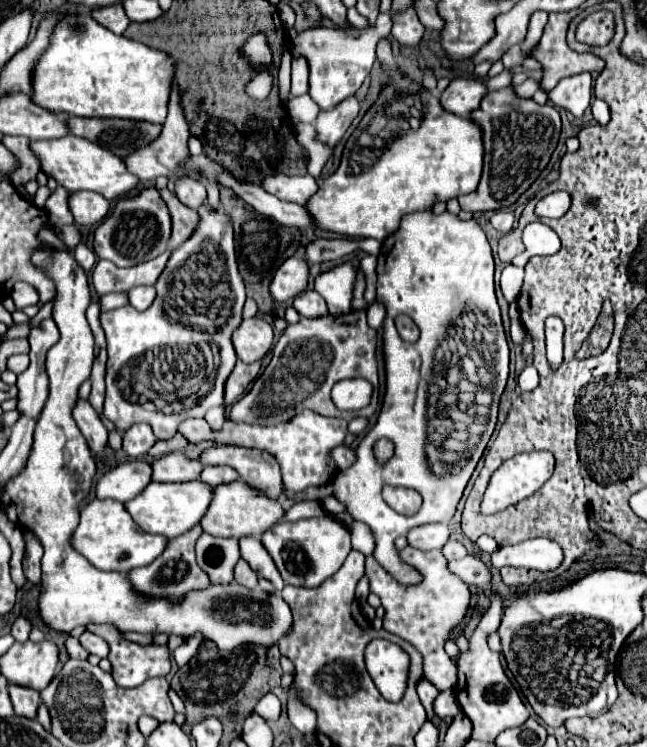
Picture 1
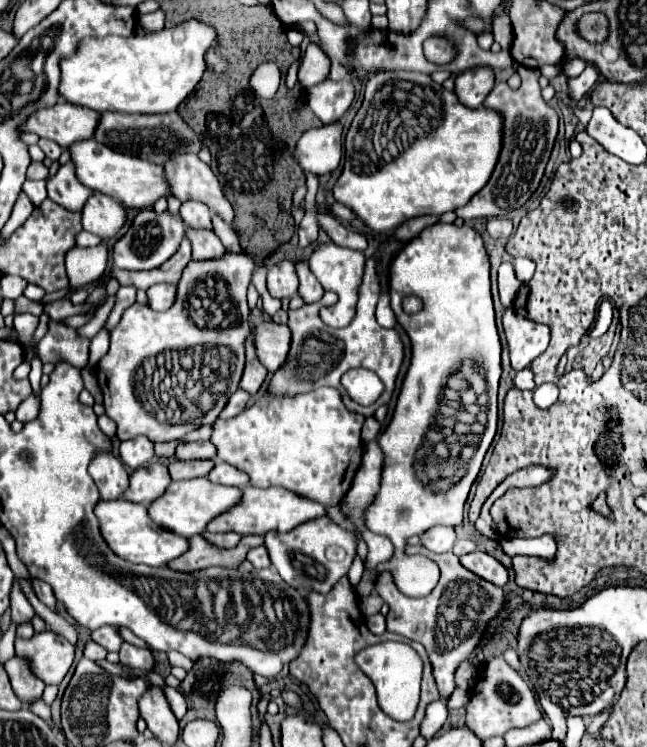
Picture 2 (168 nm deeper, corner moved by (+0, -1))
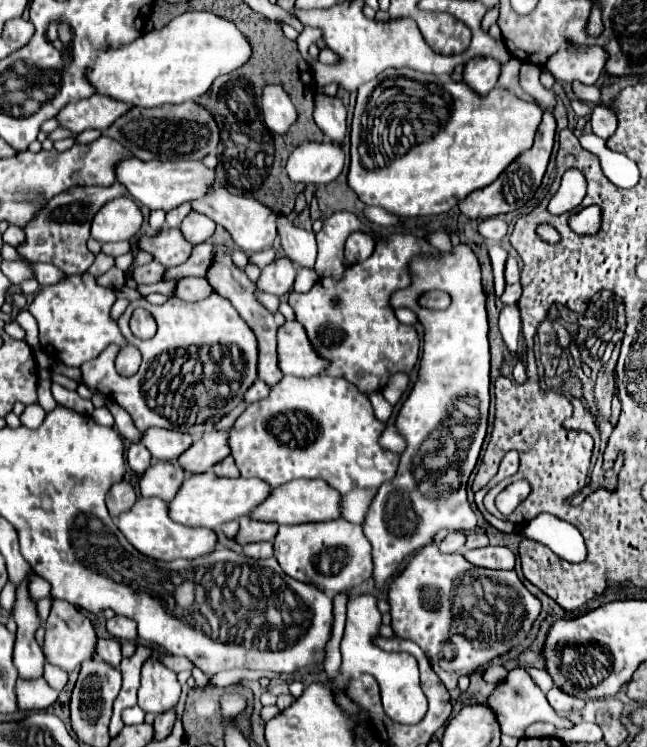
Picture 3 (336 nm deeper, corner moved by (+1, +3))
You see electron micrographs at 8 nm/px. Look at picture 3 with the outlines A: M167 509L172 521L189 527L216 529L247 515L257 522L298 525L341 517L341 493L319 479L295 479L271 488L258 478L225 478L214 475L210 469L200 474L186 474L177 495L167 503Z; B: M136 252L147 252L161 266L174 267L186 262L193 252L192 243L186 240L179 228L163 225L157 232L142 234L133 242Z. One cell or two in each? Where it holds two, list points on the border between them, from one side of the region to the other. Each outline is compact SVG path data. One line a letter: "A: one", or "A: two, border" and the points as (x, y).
A: two, border (271, 488), (269, 493), (249, 515)
B: one

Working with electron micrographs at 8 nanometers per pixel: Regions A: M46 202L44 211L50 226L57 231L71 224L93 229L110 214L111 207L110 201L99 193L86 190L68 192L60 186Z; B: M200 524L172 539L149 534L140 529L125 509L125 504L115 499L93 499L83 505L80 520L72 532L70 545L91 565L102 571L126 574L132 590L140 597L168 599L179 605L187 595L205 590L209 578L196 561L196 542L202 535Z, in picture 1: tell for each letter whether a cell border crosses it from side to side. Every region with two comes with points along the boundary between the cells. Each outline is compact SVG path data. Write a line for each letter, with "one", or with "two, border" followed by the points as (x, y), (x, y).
A: two, border (70, 192), (67, 196), (67, 209), (74, 223)
B: two, border (168, 540), (163, 550), (150, 563), (137, 566), (126, 574)

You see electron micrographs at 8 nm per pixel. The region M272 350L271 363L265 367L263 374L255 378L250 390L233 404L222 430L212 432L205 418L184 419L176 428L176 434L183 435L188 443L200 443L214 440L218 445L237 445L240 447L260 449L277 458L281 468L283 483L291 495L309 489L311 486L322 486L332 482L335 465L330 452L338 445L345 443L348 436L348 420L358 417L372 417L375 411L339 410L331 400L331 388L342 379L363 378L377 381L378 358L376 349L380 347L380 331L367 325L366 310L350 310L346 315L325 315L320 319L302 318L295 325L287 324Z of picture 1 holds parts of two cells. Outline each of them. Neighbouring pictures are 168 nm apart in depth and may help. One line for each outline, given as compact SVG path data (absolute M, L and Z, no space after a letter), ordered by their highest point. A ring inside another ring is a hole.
M350 310L346 315L325 315L320 319L302 318L295 325L287 324L272 350L270 350L271 363L265 367L263 374L255 378L250 390L242 395L237 403L233 404L227 419L235 423L247 423L270 427L275 424L290 422L297 414L309 410L316 415L327 418L344 418L346 420L358 417L372 417L375 411L339 410L331 400L331 388L342 379L363 378L377 381L378 358L376 349L380 347L380 331L371 329L367 325L366 310Z
M305 410L297 414L290 422L261 427L247 423L235 423L226 419L222 430L212 432L205 418L184 419L176 428L176 434L183 435L188 443L200 443L204 440L214 440L218 445L237 445L240 447L260 449L277 458L281 468L283 483L291 495L309 489L311 486L322 486L332 482L335 475L335 465L330 458L330 452L338 445L345 443L348 436L348 420L344 418L327 418Z

